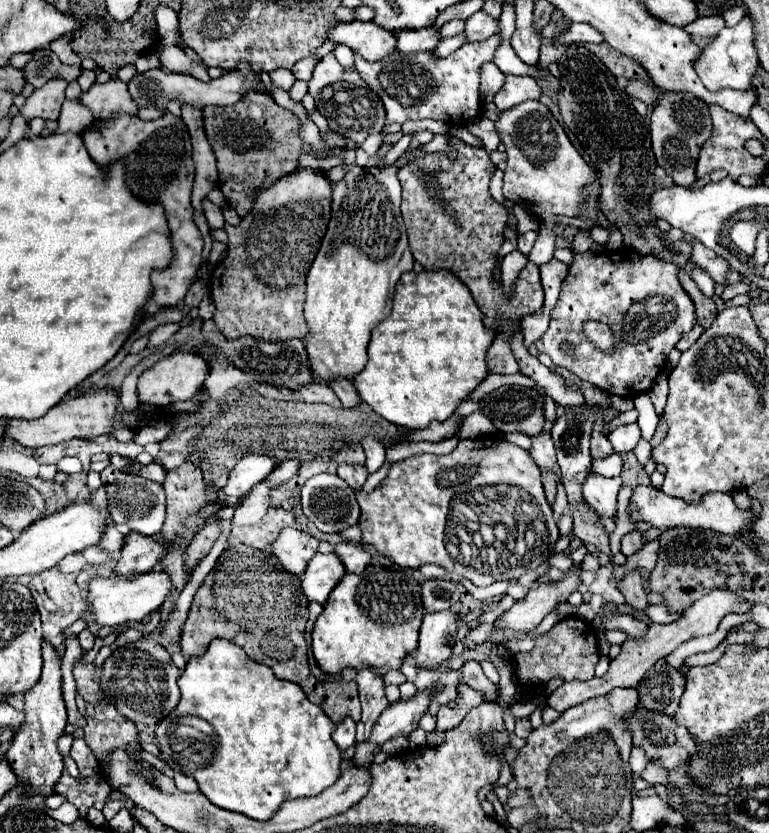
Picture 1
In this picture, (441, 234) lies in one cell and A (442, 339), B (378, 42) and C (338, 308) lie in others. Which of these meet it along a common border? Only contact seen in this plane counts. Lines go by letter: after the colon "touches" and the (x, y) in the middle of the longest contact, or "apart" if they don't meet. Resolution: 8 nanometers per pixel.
A: touches (469, 291)
B: apart
C: touches (403, 220)

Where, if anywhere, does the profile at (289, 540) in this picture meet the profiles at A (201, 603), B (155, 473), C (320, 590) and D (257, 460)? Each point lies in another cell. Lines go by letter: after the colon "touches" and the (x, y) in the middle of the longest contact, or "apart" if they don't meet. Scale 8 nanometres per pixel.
A: touches (281, 564)
B: apart
C: touches (307, 562)
D: apart

